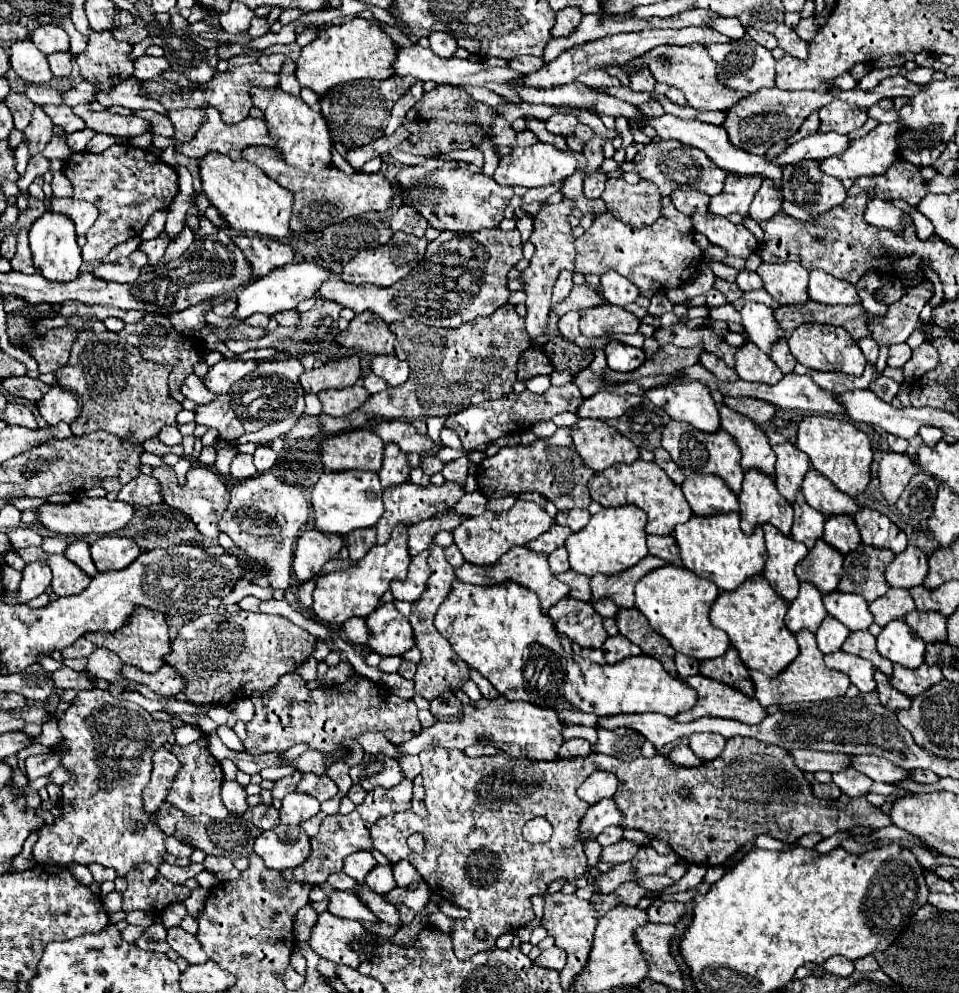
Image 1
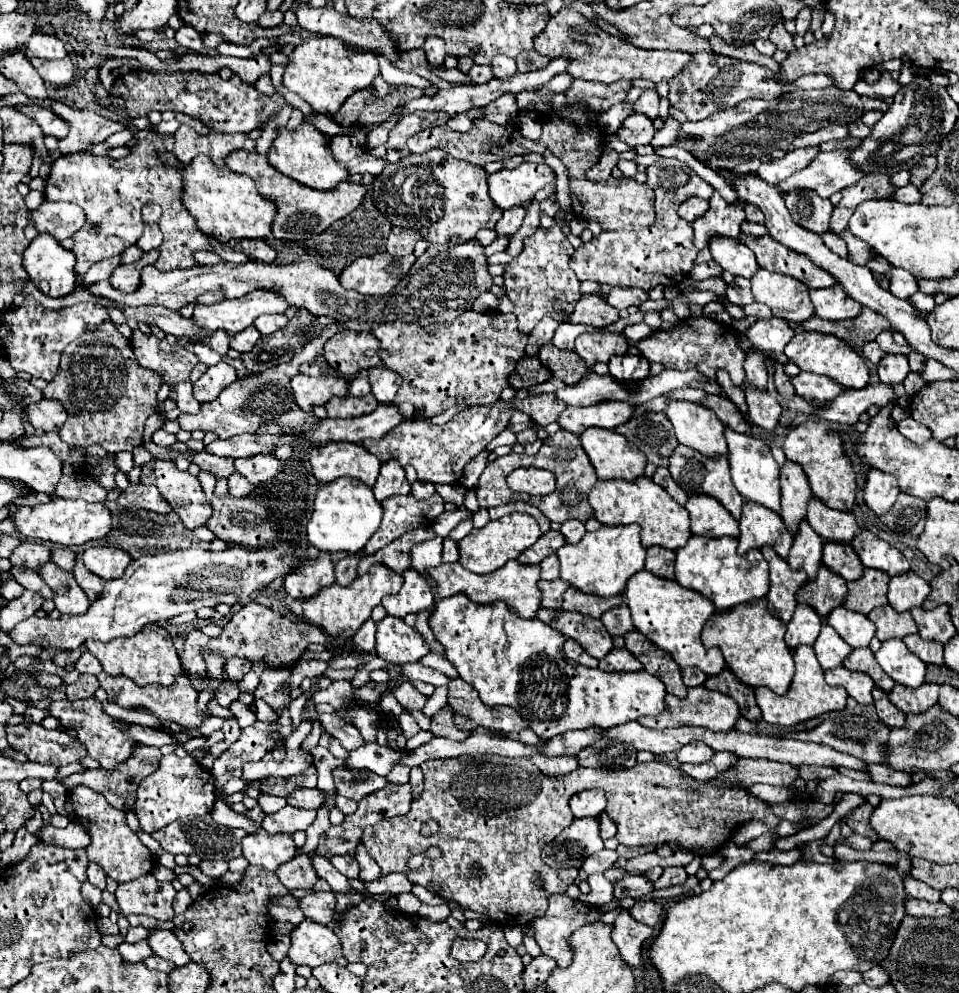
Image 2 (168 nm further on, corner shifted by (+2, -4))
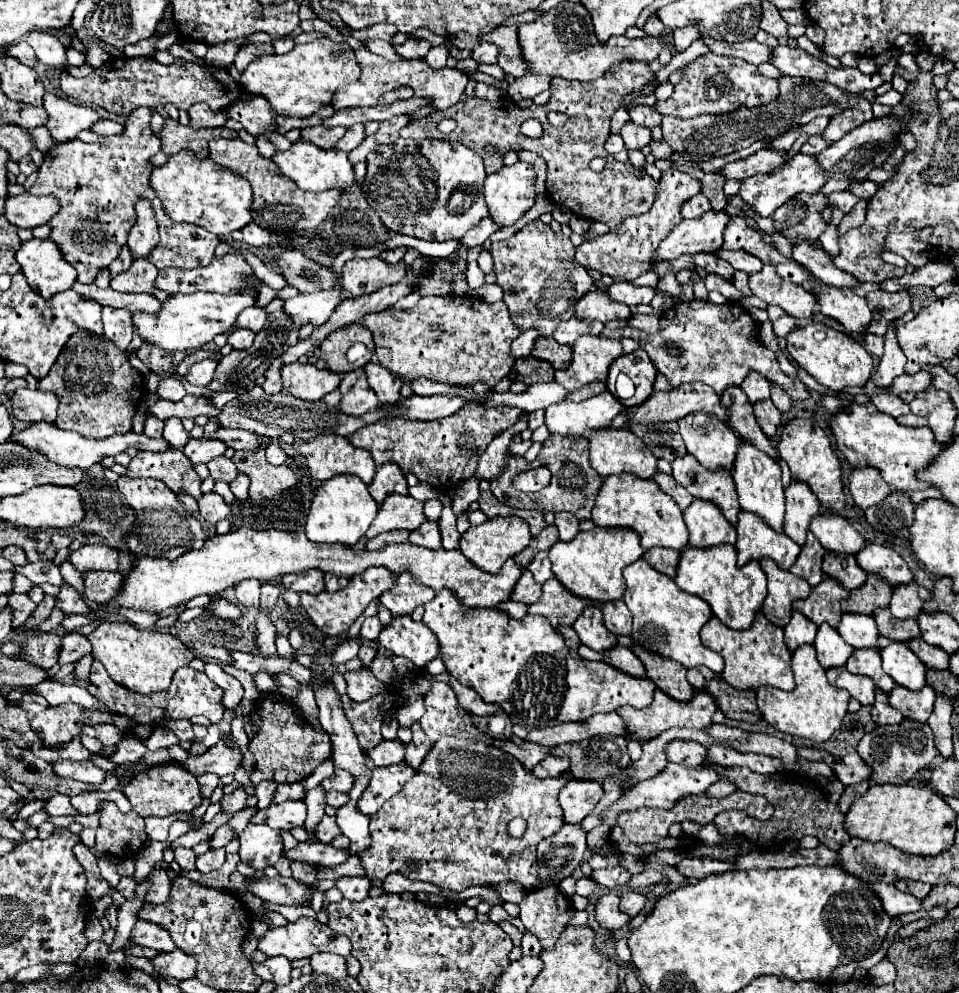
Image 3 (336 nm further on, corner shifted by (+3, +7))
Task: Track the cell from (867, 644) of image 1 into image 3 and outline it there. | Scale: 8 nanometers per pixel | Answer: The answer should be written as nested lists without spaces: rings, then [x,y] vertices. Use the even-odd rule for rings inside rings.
[[[855,650],[853,656],[847,660],[845,668],[851,672],[851,674],[861,674],[861,676],[867,676],[875,682],[877,688],[881,688],[883,692],[891,692],[895,682],[883,672],[881,668],[881,656],[877,650]]]

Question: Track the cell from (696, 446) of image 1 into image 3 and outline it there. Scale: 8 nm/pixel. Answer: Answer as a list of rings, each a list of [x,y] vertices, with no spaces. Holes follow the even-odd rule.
[[[687,454],[673,462],[673,478],[693,498],[707,500],[707,502],[713,502],[715,506],[719,506],[731,526],[737,524],[737,514],[739,514],[737,492],[733,488],[733,478],[727,470],[711,472],[711,470],[703,468],[697,462],[697,458]]]

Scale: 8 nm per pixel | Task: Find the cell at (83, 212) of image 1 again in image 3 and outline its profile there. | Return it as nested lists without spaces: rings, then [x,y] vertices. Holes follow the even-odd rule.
[[[29,192],[9,196],[5,202],[5,218],[17,228],[35,228],[47,224],[57,210],[59,202],[53,196],[33,196]]]

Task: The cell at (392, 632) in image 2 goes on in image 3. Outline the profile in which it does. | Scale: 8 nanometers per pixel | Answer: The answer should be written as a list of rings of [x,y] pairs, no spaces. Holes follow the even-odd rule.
[[[409,616],[393,618],[391,626],[381,630],[379,642],[391,654],[411,660],[417,668],[425,668],[439,656],[437,638],[423,622],[413,622]]]

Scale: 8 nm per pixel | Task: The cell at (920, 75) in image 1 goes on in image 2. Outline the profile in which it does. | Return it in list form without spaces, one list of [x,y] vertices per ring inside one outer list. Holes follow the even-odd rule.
[[[882,73],[880,79],[874,83],[874,85],[868,85],[866,81],[858,81],[854,85],[854,91],[856,93],[862,93],[862,95],[868,95],[868,97],[894,97],[898,91],[902,89],[902,85],[898,81],[894,81],[890,77],[890,73]]]

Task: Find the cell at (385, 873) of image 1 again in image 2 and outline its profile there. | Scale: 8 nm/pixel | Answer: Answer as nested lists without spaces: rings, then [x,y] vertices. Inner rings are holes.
[[[358,845],[356,849],[356,859],[360,863],[360,879],[364,883],[370,883],[370,881],[376,881],[382,877],[382,871],[378,867],[378,863],[368,855],[368,851],[364,849],[364,845]]]

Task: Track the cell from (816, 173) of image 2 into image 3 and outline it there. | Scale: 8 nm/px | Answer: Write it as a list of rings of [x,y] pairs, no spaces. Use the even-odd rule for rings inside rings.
[[[795,154],[789,162],[785,162],[785,168],[779,168],[777,172],[769,172],[769,174],[757,174],[757,176],[751,176],[749,180],[743,180],[739,196],[743,198],[749,210],[765,218],[765,216],[771,216],[781,204],[785,204],[787,200],[791,200],[801,192],[815,194],[825,182],[827,182],[827,174],[821,170],[821,166],[817,166],[813,156]]]

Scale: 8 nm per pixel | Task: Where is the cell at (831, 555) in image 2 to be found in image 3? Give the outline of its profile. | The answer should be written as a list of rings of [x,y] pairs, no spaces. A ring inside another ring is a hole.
[[[829,554],[823,558],[823,572],[837,580],[845,590],[855,590],[861,588],[861,584],[865,584],[867,576],[863,572],[863,568],[855,562],[853,556],[837,556],[837,554]]]

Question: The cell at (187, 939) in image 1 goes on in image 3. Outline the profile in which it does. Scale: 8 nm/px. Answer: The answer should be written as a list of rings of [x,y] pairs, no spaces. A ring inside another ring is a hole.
[[[145,920],[135,922],[131,930],[131,942],[137,946],[153,948],[157,952],[173,952],[177,948],[167,930],[163,930],[161,926],[153,922],[145,922]]]

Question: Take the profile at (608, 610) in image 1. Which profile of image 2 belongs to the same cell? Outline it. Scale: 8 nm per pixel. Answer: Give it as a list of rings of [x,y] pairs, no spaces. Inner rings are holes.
[[[626,605],[622,607],[614,607],[610,611],[606,611],[600,621],[604,623],[604,627],[608,629],[610,635],[626,635],[628,631],[634,629],[632,625],[632,619],[630,619],[630,611]]]

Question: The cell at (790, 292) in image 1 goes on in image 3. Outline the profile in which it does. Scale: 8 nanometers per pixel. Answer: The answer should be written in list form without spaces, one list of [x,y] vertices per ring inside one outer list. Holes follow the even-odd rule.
[[[765,264],[761,272],[749,276],[749,288],[757,298],[765,300],[767,304],[781,306],[789,316],[795,318],[809,318],[815,310],[815,296],[799,284],[781,280],[771,264]]]

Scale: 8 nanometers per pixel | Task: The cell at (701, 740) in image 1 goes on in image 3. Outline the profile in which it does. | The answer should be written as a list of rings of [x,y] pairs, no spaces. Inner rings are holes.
[[[671,740],[665,746],[665,754],[667,762],[675,762],[685,768],[697,768],[705,762],[707,750],[693,740]]]

